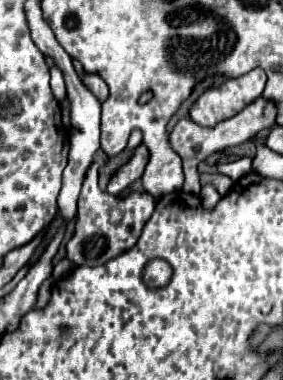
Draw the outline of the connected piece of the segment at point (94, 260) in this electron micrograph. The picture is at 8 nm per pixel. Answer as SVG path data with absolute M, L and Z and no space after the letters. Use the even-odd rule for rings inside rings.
M94 162L90 166L90 170L86 172L86 182L82 184L82 194L80 194L80 200L78 200L76 232L74 232L72 240L66 244L66 258L76 262L78 266L104 264L110 258L116 258L122 252L130 250L136 244L144 224L148 222L148 218L152 216L154 206L156 206L156 200L146 192L132 192L130 196L126 196L126 200L110 196L108 192L100 192L98 170L99 164ZM114 208L120 210L120 214L122 214L120 222L116 222L116 224L110 222L110 212Z

